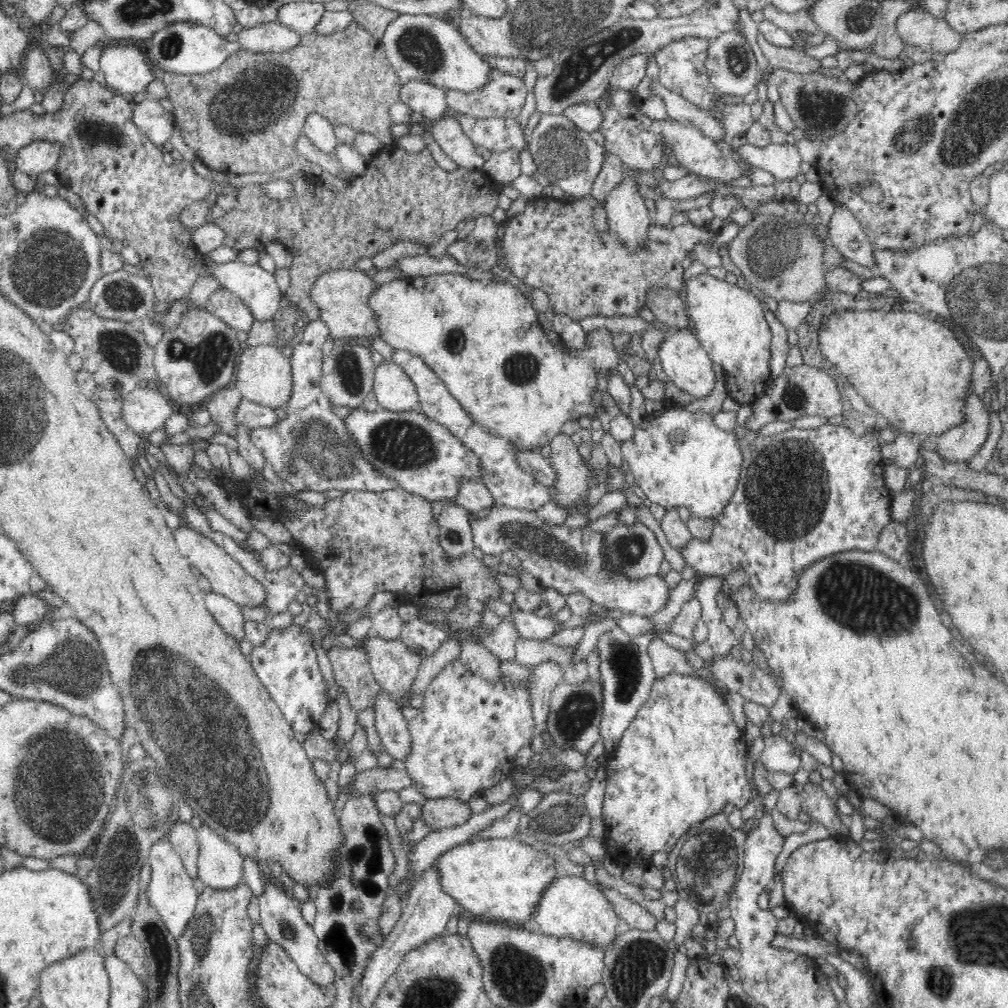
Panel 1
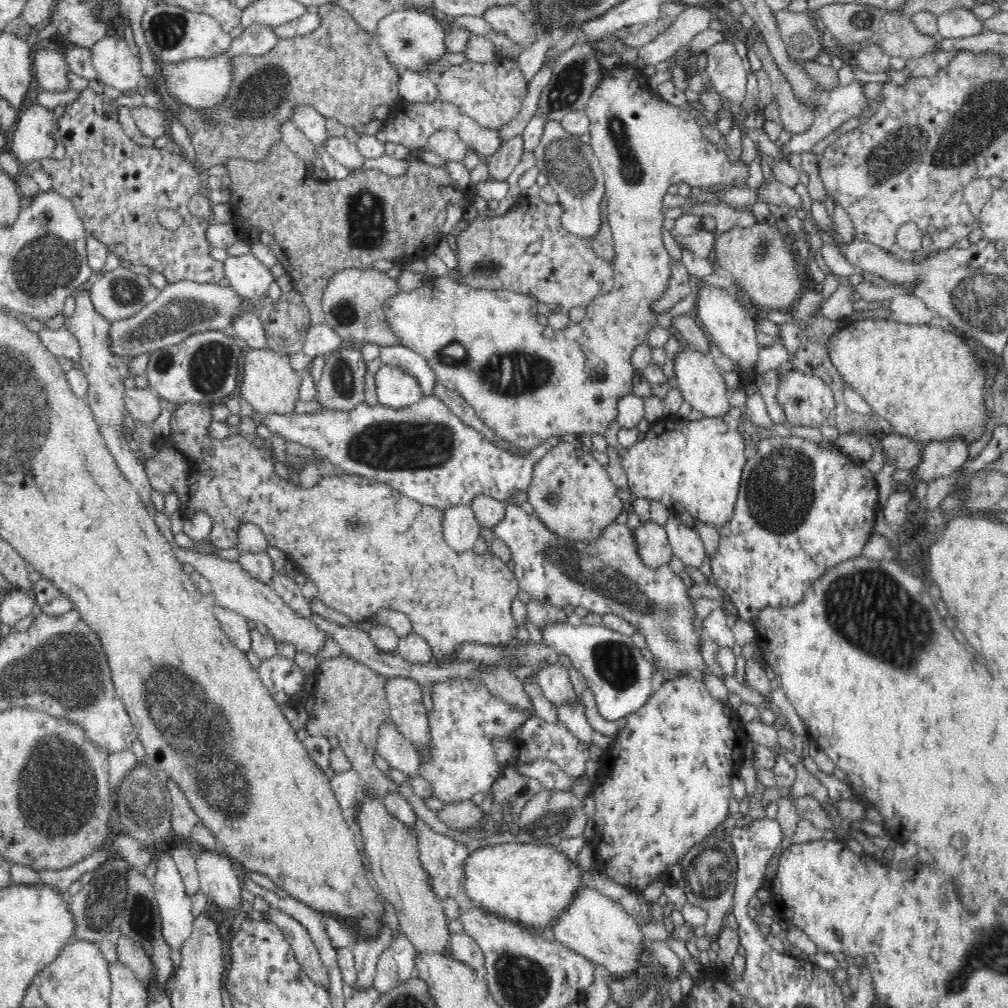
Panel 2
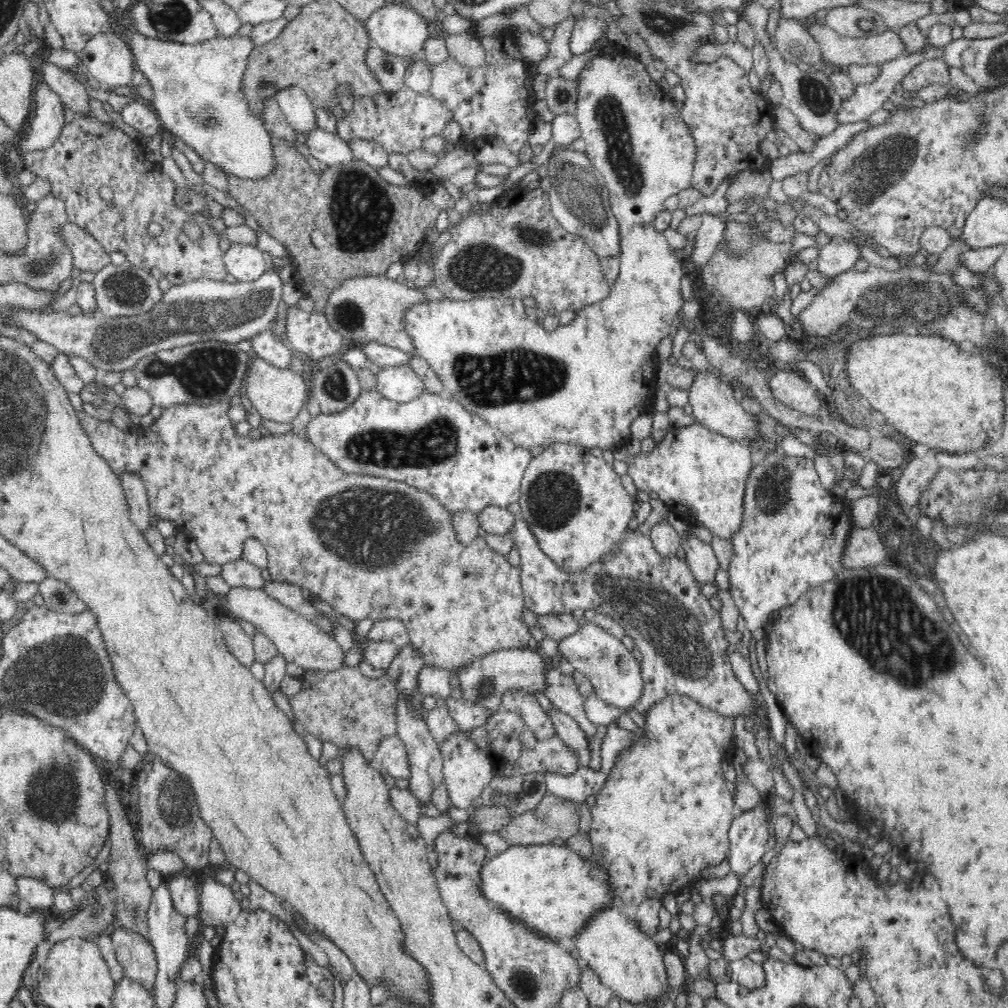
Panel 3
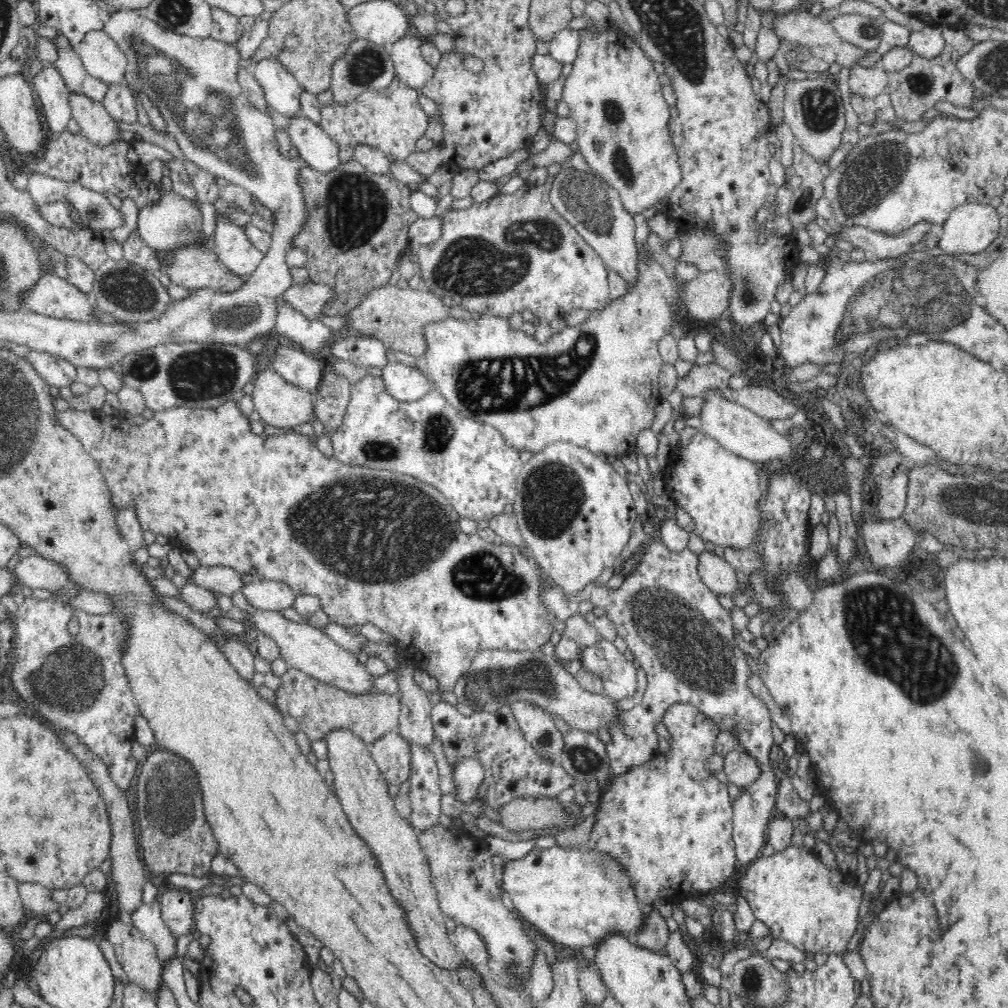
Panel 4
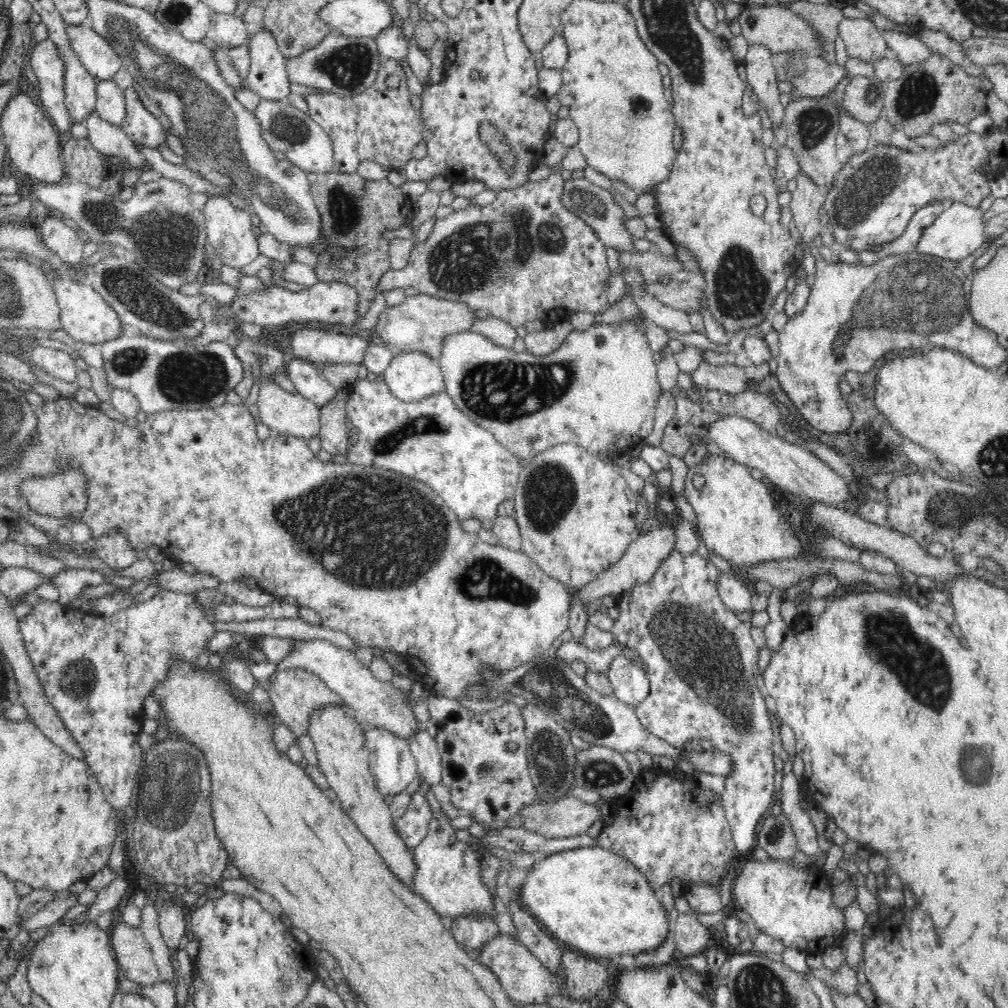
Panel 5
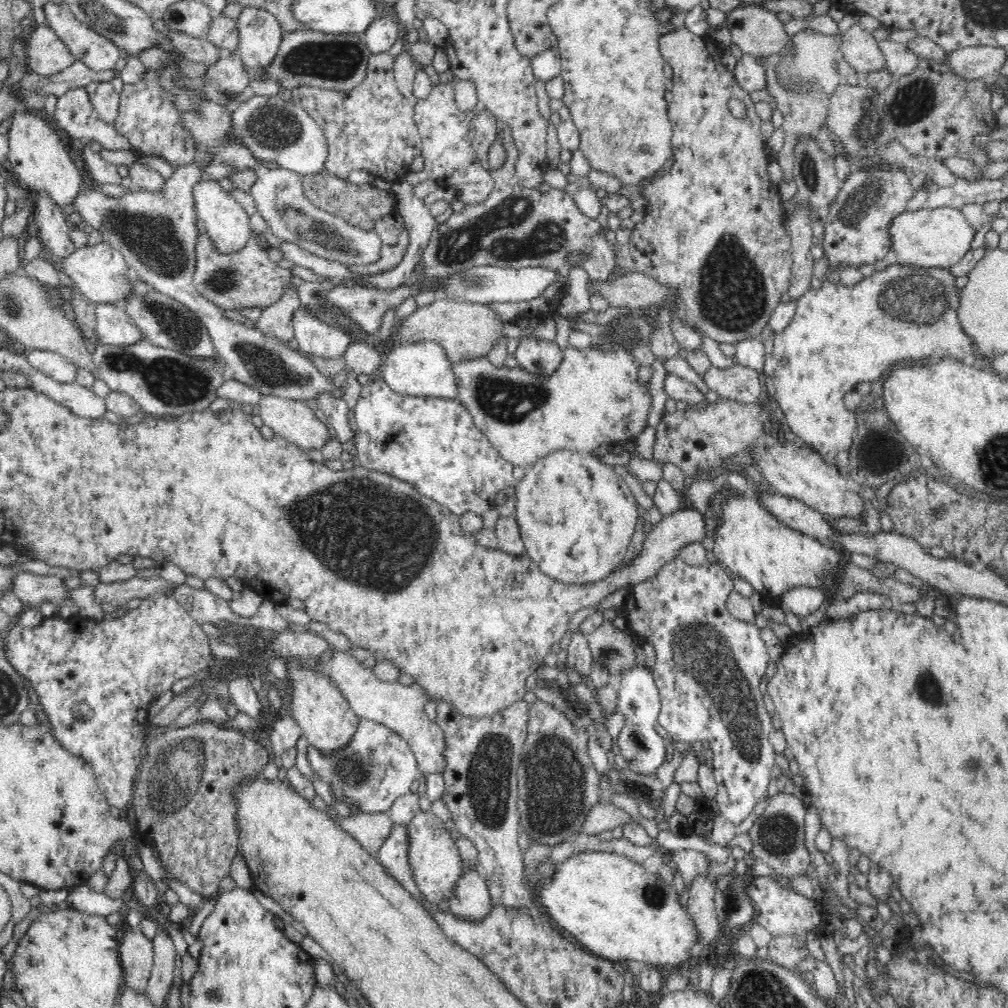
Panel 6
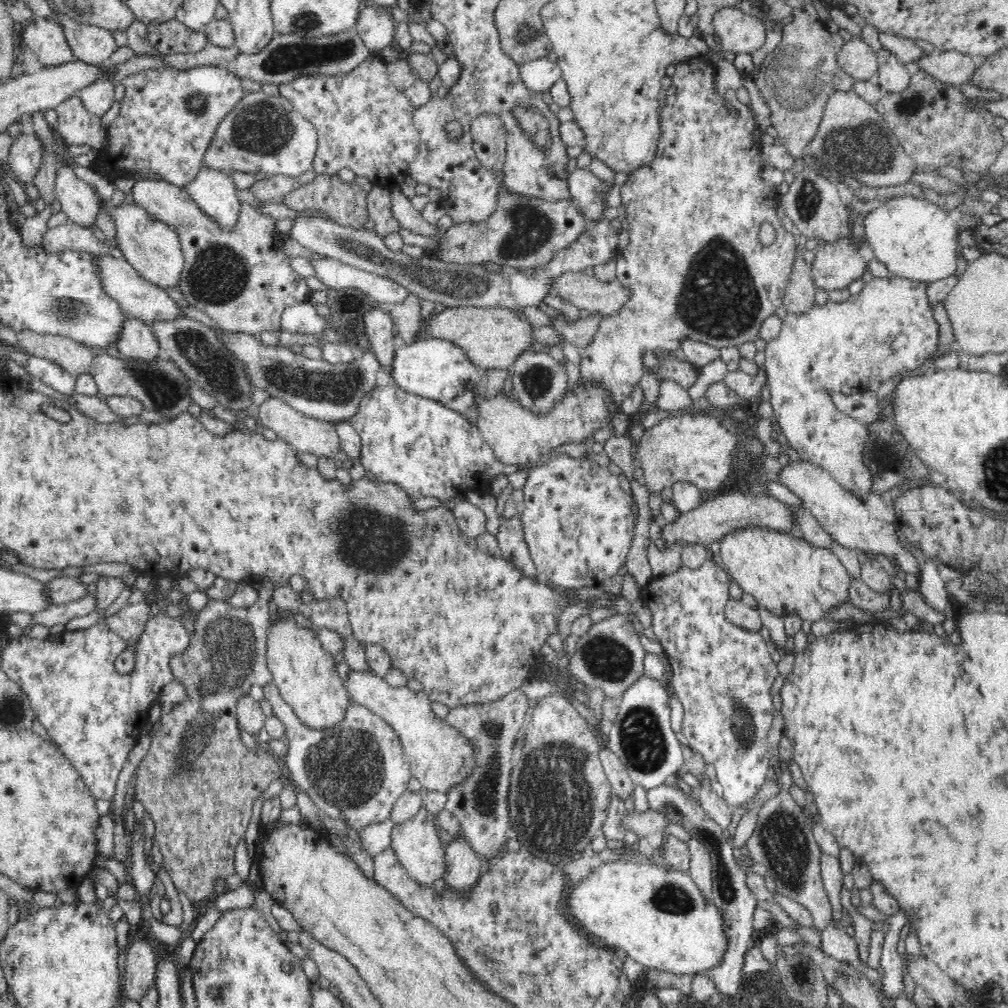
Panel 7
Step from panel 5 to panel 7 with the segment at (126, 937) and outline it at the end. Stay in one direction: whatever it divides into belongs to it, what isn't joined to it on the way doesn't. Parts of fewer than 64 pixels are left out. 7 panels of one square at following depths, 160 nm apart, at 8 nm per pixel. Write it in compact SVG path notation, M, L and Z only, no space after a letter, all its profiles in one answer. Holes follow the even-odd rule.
M136 938L126 949L124 993L128 1000L140 1001L156 982L157 951L150 942Z

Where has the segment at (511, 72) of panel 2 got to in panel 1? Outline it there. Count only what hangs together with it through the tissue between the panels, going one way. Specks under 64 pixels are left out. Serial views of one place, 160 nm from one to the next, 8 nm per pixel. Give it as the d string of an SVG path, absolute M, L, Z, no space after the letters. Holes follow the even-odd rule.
M495 68L490 70L490 80L486 82L486 86L482 86L482 88L478 89L479 90L470 93L460 90L446 90L448 108L452 108L452 110L456 110L462 115L477 117L478 119L504 117L517 120L518 115L525 105L526 96L528 94L524 80L510 75L509 73L500 72Z

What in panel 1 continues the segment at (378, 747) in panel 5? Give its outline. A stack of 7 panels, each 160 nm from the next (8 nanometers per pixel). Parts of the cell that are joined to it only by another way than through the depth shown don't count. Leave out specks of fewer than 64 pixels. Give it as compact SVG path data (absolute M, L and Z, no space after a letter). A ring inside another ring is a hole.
M381 688L374 709L376 731L383 748L393 759L405 762L411 749L411 734L400 706Z

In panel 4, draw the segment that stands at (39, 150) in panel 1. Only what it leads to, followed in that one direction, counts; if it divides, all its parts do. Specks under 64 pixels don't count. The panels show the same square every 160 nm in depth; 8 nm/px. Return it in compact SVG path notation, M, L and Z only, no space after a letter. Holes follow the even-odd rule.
M44 64L41 72L33 77L33 82L33 93L40 100L49 133L53 138L58 137L67 130L68 121L73 117L69 89L54 64Z

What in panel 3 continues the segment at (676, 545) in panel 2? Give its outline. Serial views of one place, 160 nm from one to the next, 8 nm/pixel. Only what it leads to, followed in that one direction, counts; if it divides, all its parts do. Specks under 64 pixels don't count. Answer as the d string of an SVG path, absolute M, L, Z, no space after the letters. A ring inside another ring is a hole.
M690 533L681 536L681 546L686 553L685 561L690 568L690 573L696 578L696 581L716 584L714 581L716 571L722 566L715 557L711 544L698 539L696 535Z

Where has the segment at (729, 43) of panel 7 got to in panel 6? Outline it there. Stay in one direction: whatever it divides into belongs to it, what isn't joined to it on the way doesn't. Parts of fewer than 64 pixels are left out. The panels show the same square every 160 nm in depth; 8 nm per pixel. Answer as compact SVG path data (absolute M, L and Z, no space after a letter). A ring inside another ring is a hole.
M738 7L726 14L723 26L730 31L732 43L743 53L755 57L768 57L780 53L792 45L792 39L784 30L785 16L769 12L764 7Z

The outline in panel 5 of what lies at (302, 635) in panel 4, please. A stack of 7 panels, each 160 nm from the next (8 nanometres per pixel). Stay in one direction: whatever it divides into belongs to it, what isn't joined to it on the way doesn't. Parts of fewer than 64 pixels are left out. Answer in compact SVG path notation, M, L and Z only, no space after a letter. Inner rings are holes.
M298 639L294 641L293 649L277 664L274 673L269 677L270 682L274 682L276 674L284 669L303 668L320 677L326 686L340 697L340 703L344 704L346 710L362 725L374 724L406 740L409 740L418 729L425 727L417 722L412 707L408 705L408 699L424 701L433 693L424 682L413 681L413 689L406 695L394 687L391 681L376 678L368 665L362 664L356 655L348 650L326 640Z

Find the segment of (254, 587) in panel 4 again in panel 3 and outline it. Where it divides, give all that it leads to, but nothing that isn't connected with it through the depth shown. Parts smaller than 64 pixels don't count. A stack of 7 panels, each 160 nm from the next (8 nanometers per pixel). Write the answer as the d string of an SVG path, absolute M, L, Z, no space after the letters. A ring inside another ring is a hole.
M270 581L262 588L266 594L276 602L280 601L284 606L299 612L302 616L308 617L310 621L318 625L324 632L334 637L334 625L326 615L318 611L317 606L303 596L303 590L290 583Z

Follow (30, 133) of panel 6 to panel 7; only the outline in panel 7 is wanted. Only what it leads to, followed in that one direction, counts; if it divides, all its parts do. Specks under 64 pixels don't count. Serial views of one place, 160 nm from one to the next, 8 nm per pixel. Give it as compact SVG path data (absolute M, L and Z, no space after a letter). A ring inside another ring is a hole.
M21 133L14 137L7 157L14 179L22 185L33 182L40 170L43 156L44 147L42 141L38 141L36 133ZM70 160L60 161L55 174L55 194L62 214L82 226L94 226L98 210L104 202L95 187L74 173Z

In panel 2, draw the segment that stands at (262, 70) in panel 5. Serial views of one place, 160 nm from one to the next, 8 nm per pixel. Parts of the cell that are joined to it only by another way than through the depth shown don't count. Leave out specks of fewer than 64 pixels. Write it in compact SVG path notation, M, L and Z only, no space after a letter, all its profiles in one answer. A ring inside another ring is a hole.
M302 104L300 107L294 107L291 122L306 135L306 138L313 142L316 147L324 149L324 142L330 135L326 130L325 117L320 115L314 107L308 104Z

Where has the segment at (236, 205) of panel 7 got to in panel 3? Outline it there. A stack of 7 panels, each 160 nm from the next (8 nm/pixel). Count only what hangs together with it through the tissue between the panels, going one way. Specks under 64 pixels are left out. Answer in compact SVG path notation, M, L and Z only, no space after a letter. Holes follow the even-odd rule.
M231 243L223 255L228 274L239 282L252 282L266 272L264 254L255 246L243 243Z

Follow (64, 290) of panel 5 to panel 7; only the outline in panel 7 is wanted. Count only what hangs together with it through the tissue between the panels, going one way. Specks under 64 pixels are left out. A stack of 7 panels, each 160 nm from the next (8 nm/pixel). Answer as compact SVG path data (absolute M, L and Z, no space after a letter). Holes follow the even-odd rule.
M134 317L125 320L115 347L124 357L138 361L157 361L163 356L153 329Z

